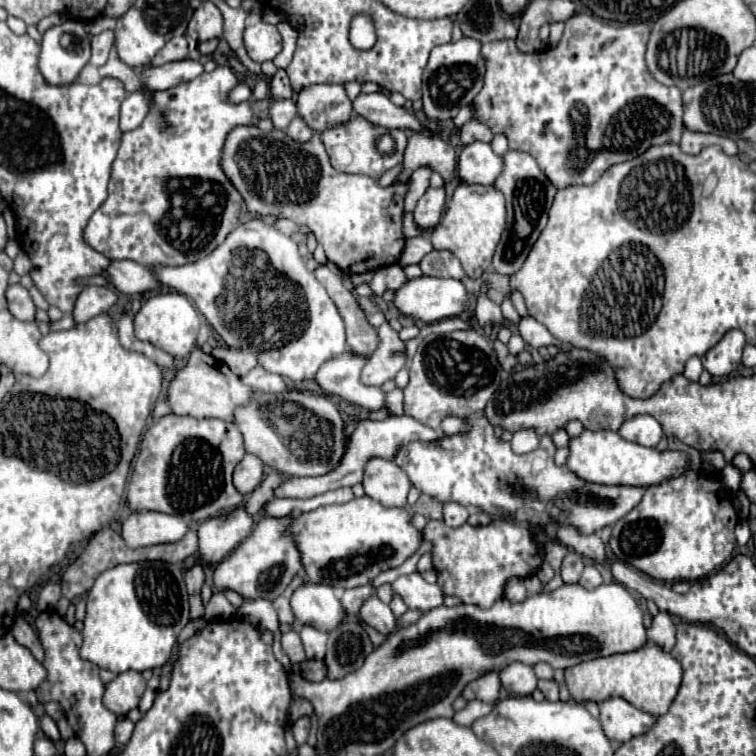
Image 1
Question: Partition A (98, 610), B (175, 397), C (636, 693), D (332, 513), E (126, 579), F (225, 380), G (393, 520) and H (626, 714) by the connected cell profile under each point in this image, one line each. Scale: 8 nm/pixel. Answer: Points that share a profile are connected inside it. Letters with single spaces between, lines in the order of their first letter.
A E
B F
C
D G
H

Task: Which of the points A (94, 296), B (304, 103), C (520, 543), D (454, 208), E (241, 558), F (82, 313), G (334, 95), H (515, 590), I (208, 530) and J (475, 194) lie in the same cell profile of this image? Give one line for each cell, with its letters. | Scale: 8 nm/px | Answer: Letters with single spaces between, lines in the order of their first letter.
A F
B G
C
D J
E
H
I

